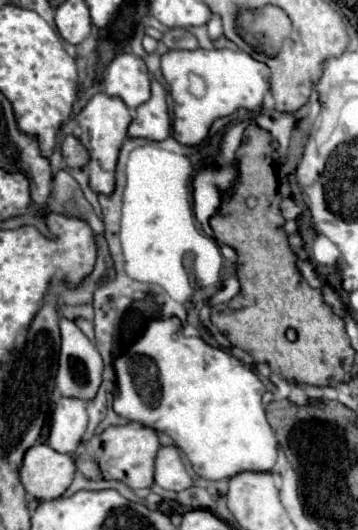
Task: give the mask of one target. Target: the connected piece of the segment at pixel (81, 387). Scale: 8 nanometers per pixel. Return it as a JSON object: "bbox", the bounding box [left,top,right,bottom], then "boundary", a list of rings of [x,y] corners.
{"bbox":[56,319,104,401],"boundary":[[[60,319],[59,328],[62,331],[62,349],[60,349],[56,373],[58,393],[64,397],[80,397],[82,401],[92,401],[102,383],[102,367],[104,367],[102,357],[94,347],[94,343],[88,341],[88,337],[76,327],[74,321]]]}

